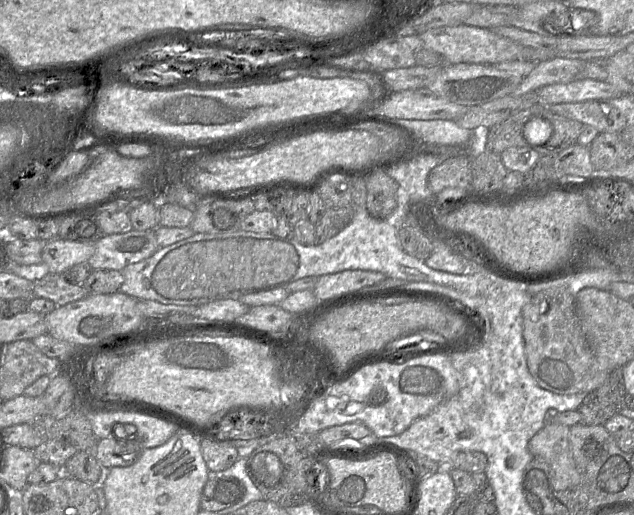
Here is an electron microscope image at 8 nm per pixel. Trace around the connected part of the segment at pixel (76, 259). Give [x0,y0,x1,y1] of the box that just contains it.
[42,239,95,274]

